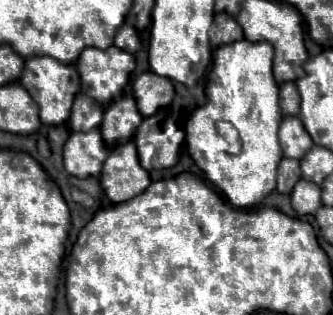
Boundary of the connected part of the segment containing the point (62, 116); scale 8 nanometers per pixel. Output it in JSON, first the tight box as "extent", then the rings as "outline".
{"extent":[20,57,80,125],"outline":[[[30,57],[30,59],[26,59],[20,83],[32,95],[32,99],[38,103],[42,123],[60,125],[60,123],[68,121],[72,101],[80,89],[78,71],[72,65],[64,65],[52,57]]]}

